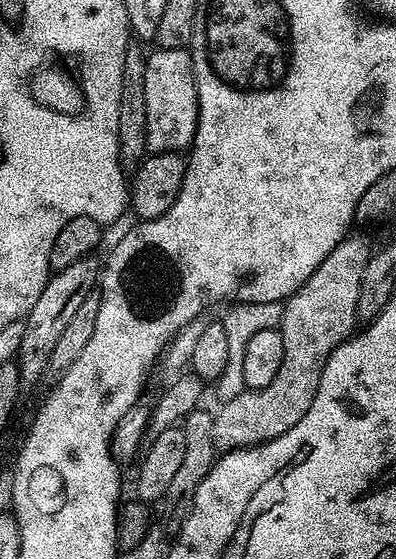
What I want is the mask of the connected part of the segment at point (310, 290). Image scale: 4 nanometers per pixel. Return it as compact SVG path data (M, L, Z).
M356 233L350 234L307 277L303 286L284 300L284 311L279 330L283 337L283 365L279 365L279 373L275 373L275 381L263 389L243 390L238 396L226 403L221 403L213 415L214 441L221 449L253 447L256 443L266 443L291 429L291 425L299 425L303 413L311 409L311 401L319 389L319 377L323 377L323 365L327 365L327 357L340 343L354 334L357 323L357 306L359 305L359 281L363 277L365 262L369 260L371 247L368 247Z

